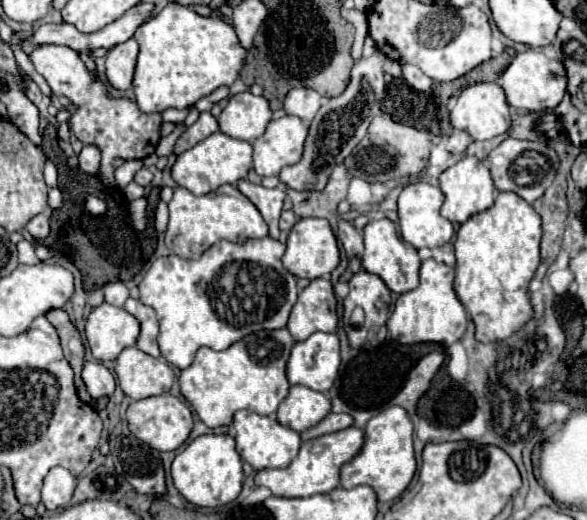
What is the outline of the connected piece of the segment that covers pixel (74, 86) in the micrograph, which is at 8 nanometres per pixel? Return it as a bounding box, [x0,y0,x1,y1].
[30,45,162,187]

